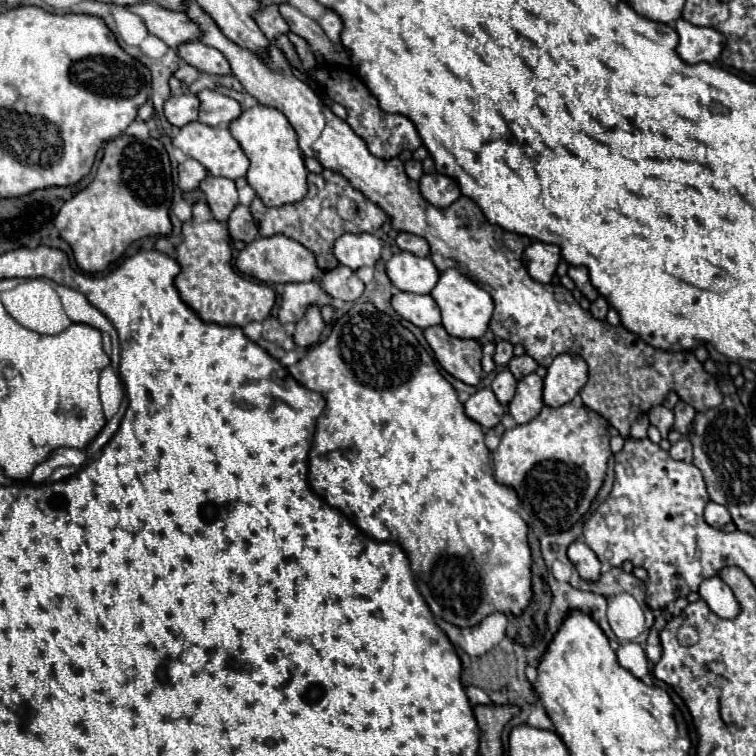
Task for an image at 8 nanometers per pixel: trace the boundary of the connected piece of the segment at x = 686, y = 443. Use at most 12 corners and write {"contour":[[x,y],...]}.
{"contour":[[682,438],[670,448],[670,456],[680,462],[692,462],[692,444]]}

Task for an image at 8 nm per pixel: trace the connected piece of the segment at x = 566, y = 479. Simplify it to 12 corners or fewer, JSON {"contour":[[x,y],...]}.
{"contour":[[572,402],[502,434],[494,478],[536,534],[604,484],[610,422]]}

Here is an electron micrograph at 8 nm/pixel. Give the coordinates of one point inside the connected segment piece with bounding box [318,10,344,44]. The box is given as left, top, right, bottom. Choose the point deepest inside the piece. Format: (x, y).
(331, 23)

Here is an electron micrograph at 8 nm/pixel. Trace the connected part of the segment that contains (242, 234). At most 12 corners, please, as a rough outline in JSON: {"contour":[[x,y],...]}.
{"contour":[[236,206],[228,218],[232,240],[252,242],[258,228],[250,208]]}

